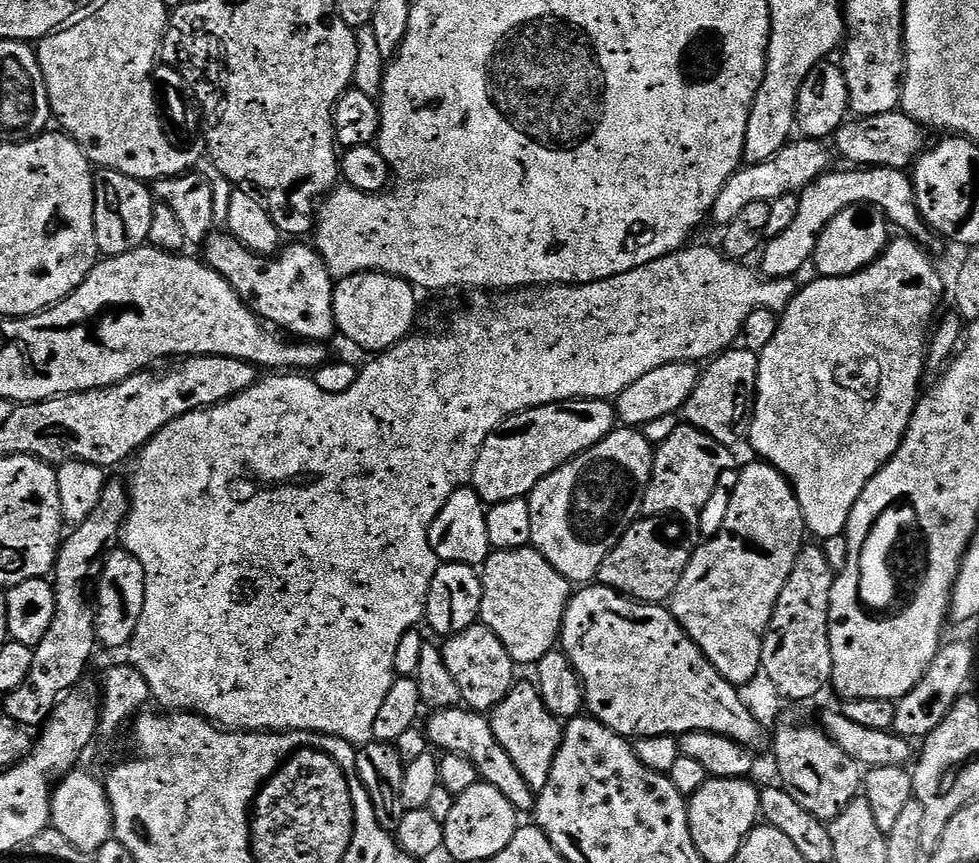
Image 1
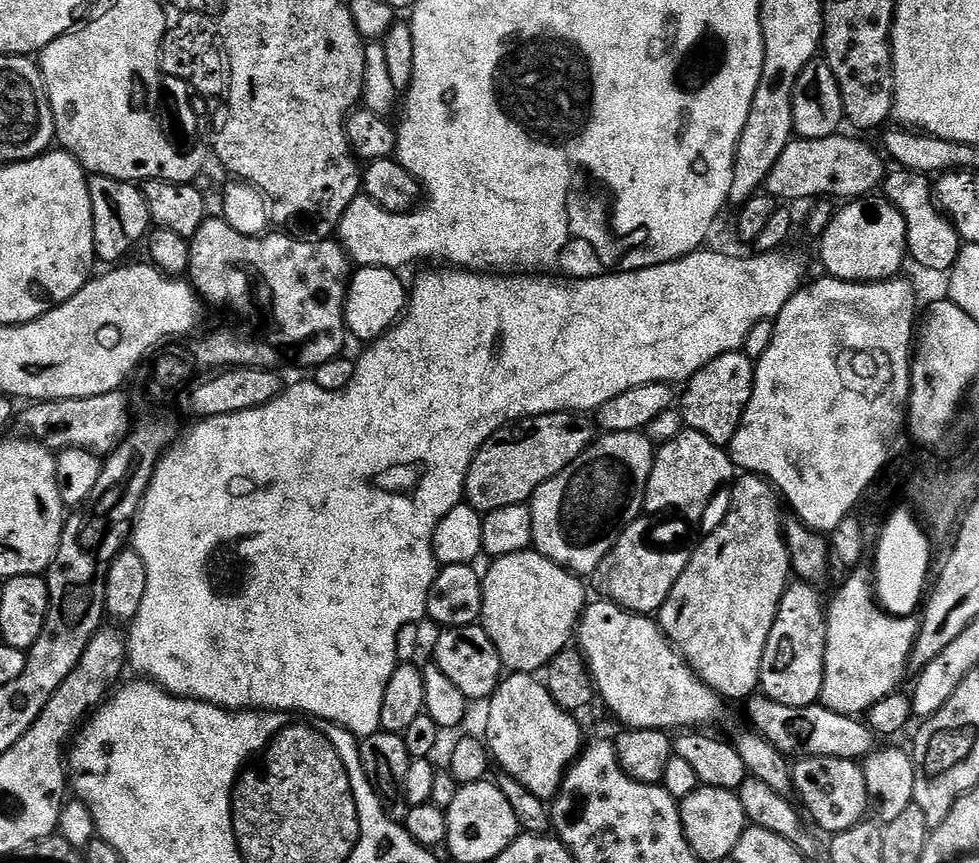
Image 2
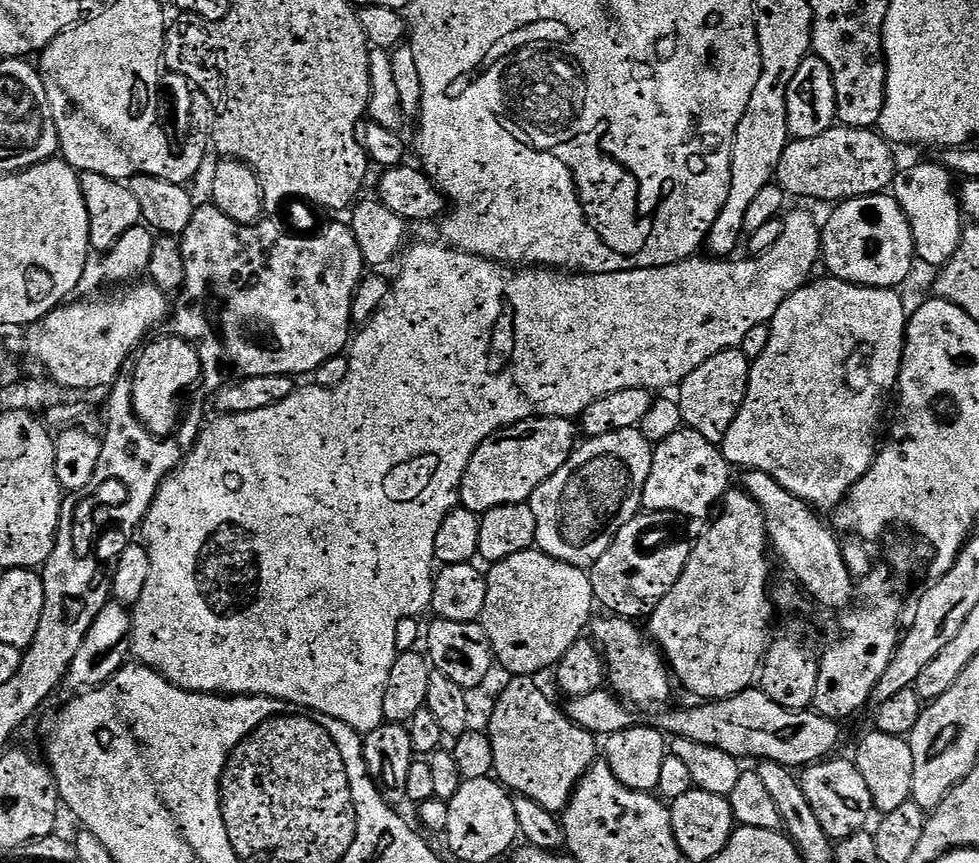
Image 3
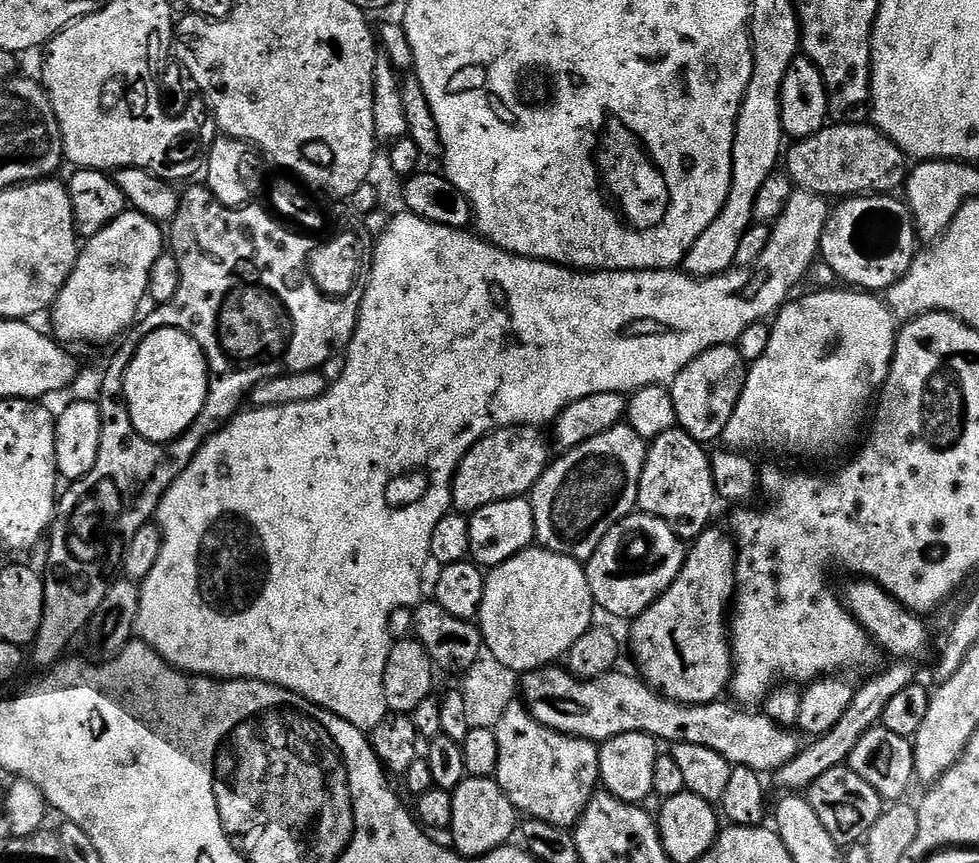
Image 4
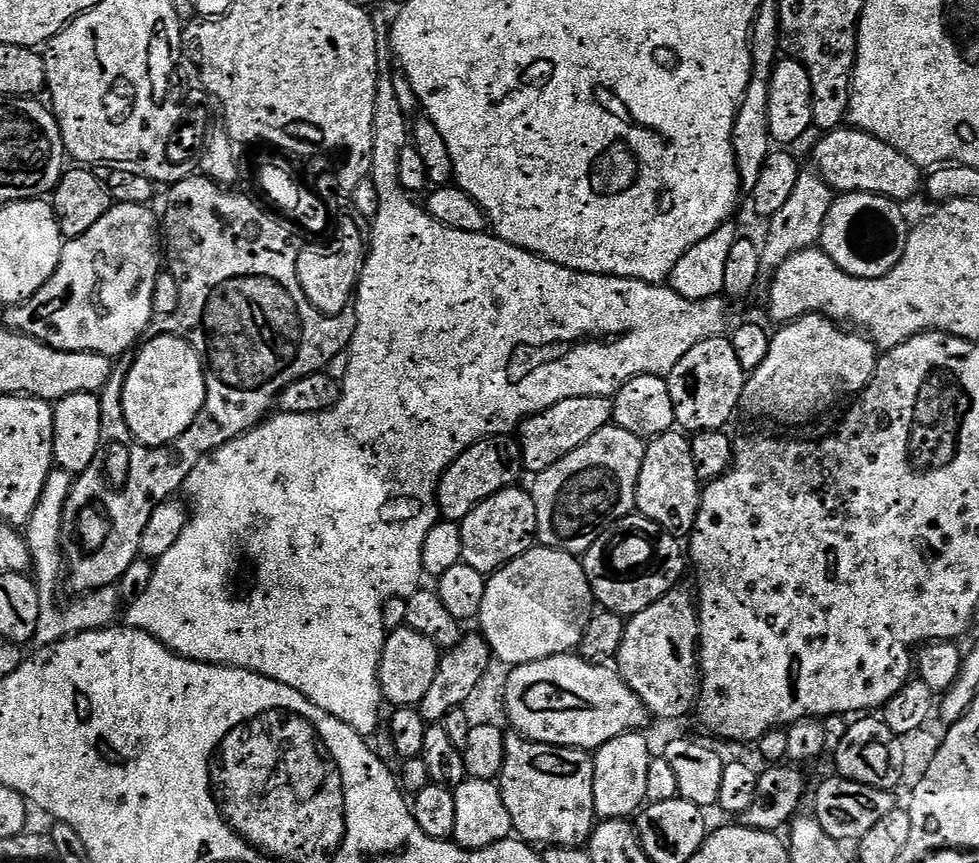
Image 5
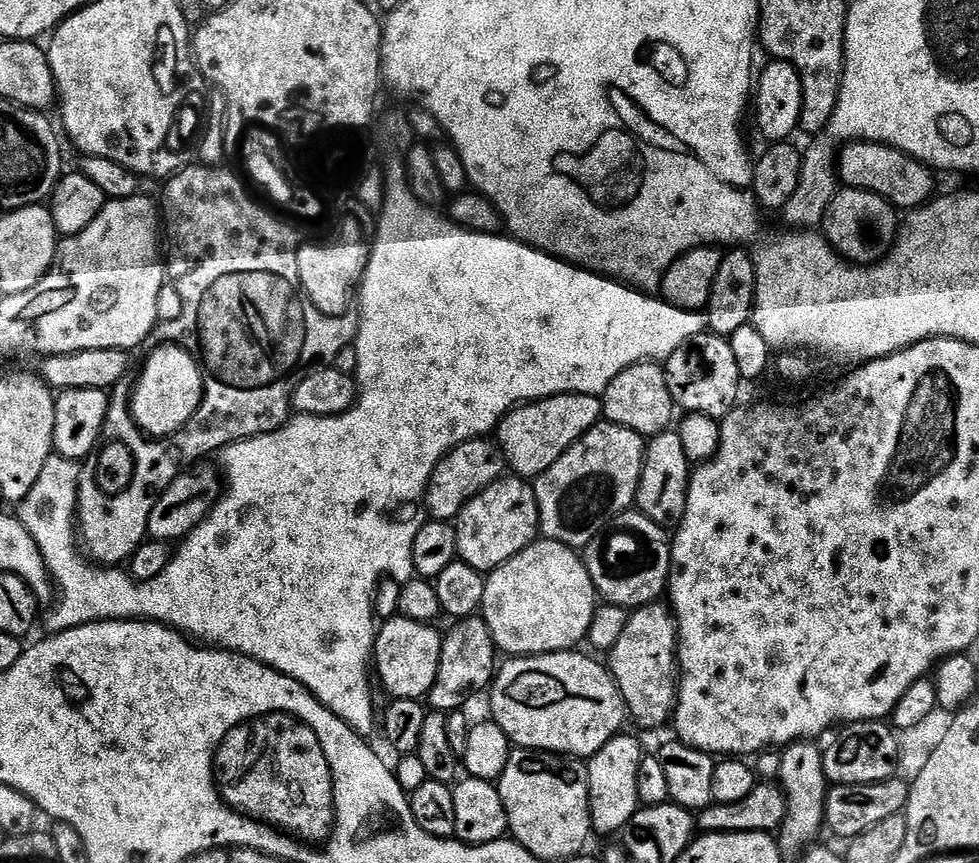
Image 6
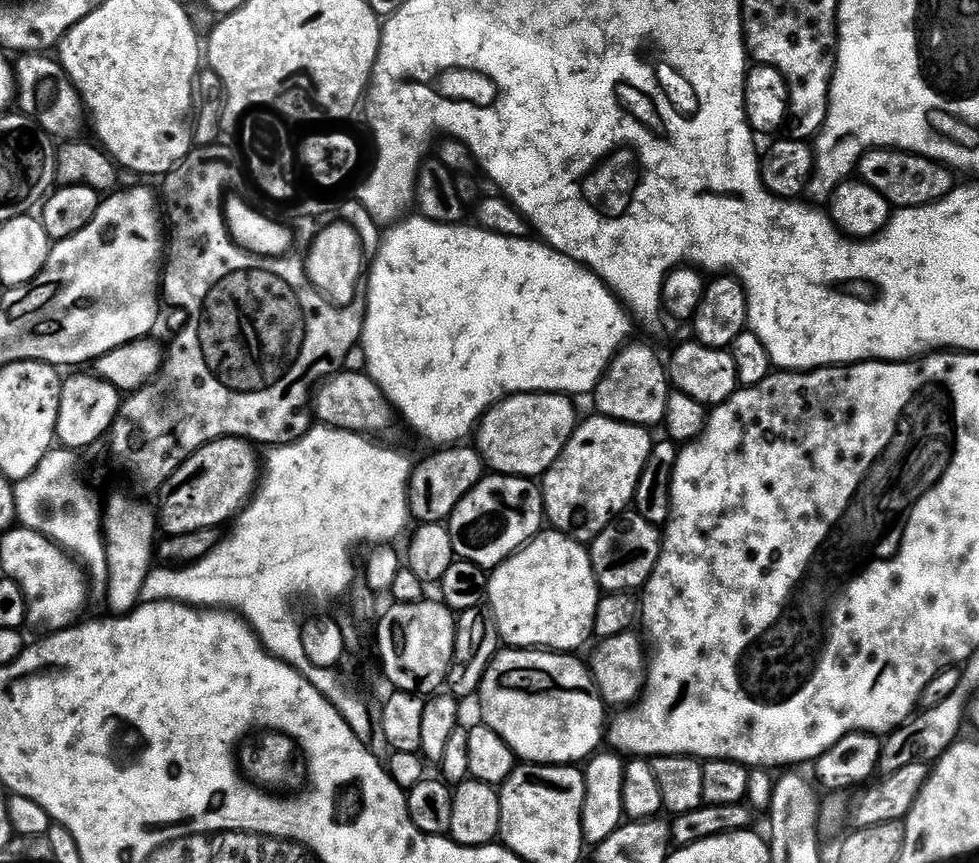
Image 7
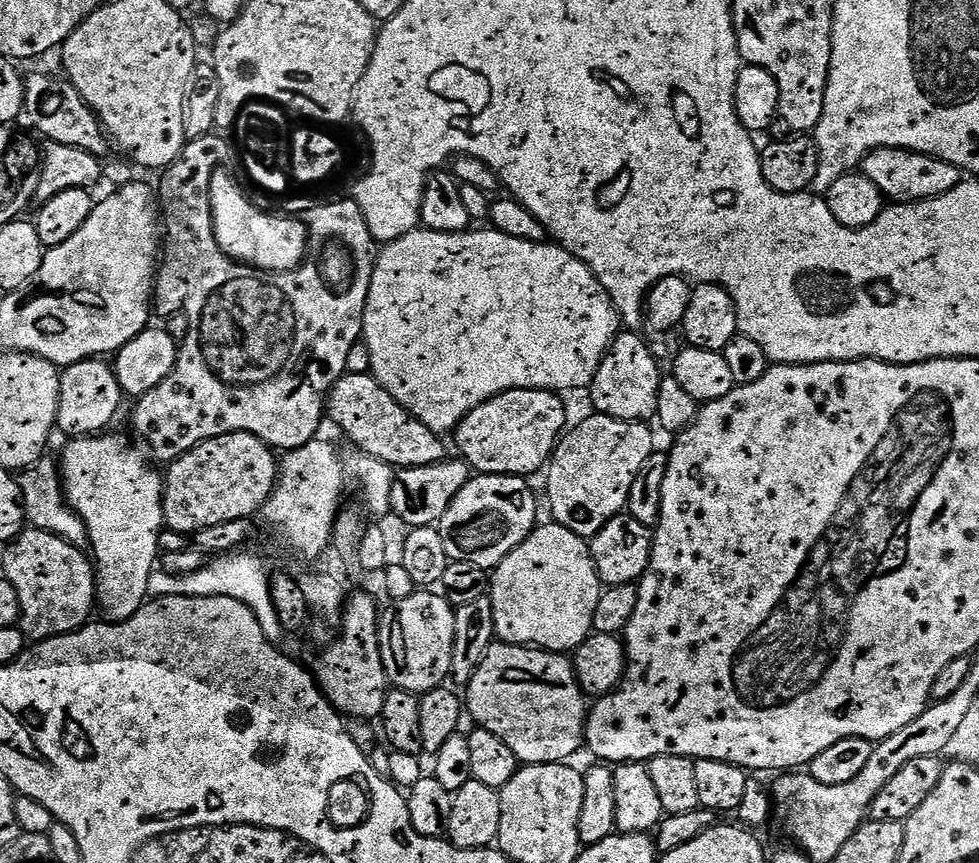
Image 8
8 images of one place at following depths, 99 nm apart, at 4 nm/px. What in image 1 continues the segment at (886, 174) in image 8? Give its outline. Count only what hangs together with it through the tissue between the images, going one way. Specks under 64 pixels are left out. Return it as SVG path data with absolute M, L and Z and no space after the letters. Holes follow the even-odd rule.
M796 138L781 152L774 154L774 158L761 164L741 167L720 191L720 196L716 199L716 204L710 213L711 219L716 219L721 226L727 226L743 208L750 206L750 202L762 202L763 200L771 202L791 192L802 193L805 187L814 183L833 167L831 165L833 153L831 151L828 153L823 148L824 146L819 140Z

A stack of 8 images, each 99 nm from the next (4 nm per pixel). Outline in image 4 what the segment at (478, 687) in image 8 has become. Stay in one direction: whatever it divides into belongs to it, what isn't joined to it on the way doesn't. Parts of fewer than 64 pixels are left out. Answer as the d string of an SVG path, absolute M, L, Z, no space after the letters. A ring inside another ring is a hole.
M549 666L540 668L537 672L527 673L523 677L522 700L535 720L554 729L555 732L565 732L567 736L603 742L618 734L641 732L647 736L656 737L660 742L668 740L669 745L710 746L710 750L718 750L718 754L722 754L722 758L726 758L734 766L753 768L755 772L761 774L771 773L786 762L790 762L790 758L797 756L802 749L802 742L799 740L801 737L795 731L775 724L767 714L760 713L759 716L756 710L745 710L732 702L727 702L728 704L724 704L725 702L675 704L673 700L668 700L659 692L653 692L643 679L633 676L623 676L620 670L613 670L602 680L580 680L563 667Z

